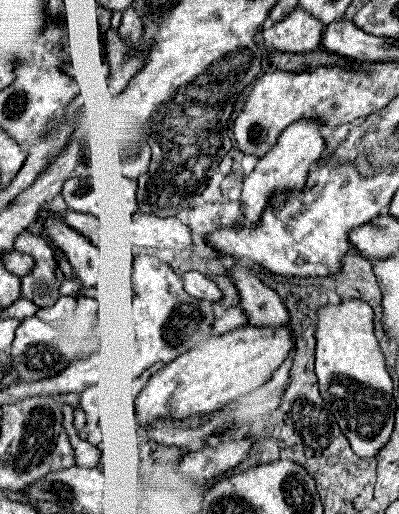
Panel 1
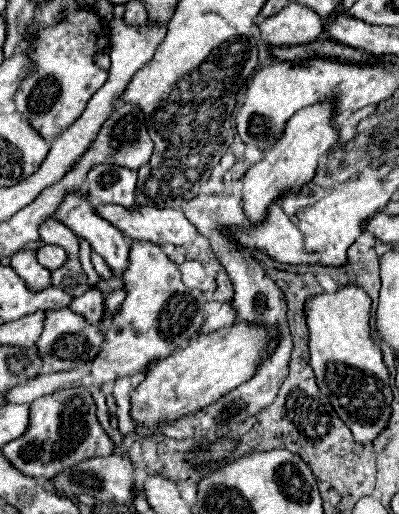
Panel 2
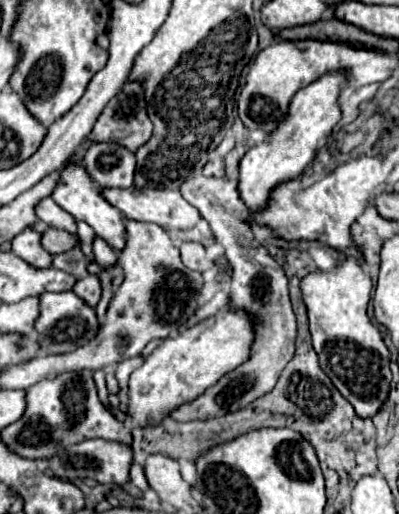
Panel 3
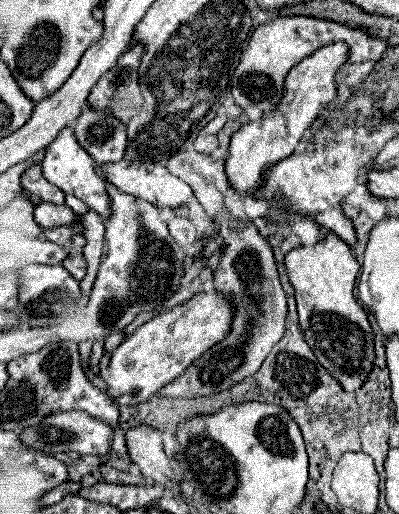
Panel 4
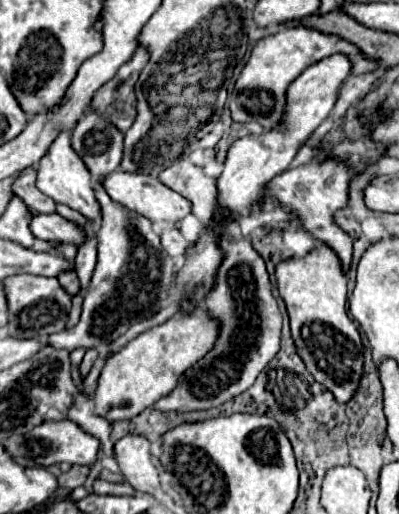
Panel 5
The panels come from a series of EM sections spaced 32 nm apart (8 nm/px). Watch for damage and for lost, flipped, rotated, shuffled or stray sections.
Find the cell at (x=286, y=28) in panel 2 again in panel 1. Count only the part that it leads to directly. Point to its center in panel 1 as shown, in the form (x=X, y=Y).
(x=300, y=33)

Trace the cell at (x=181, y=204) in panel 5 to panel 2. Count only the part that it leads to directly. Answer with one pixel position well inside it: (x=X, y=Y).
(x=164, y=226)

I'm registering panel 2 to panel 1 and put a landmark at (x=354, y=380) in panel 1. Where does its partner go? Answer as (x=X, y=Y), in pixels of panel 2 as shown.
(x=351, y=370)

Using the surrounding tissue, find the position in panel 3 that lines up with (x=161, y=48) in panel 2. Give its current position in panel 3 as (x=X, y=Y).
(x=159, y=30)

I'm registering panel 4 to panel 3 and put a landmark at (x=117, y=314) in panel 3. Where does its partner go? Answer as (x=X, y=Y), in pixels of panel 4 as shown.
(x=105, y=288)

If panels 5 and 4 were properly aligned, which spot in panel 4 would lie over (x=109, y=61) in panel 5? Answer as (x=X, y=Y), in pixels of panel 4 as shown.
(x=112, y=49)

